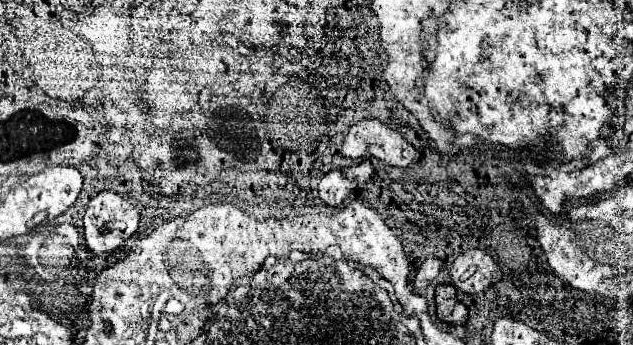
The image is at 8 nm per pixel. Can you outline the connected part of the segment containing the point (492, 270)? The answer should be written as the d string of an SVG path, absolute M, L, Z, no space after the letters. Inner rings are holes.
M470 249L454 259L454 263L450 267L450 277L452 277L456 289L462 289L468 295L478 295L478 293L486 291L490 285L494 285L496 281L500 281L502 271L488 253L484 253L480 249ZM468 267L476 267L476 273L470 279L462 281L460 277L464 271L468 271Z

